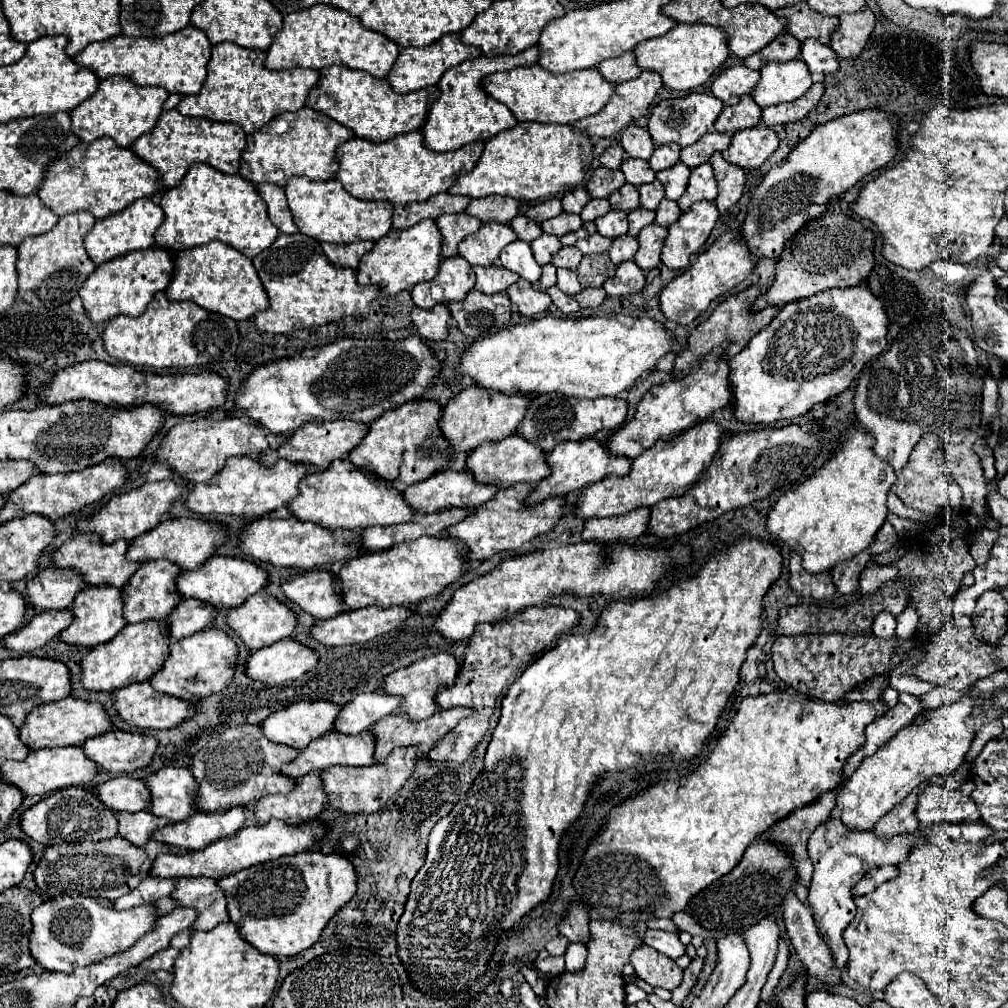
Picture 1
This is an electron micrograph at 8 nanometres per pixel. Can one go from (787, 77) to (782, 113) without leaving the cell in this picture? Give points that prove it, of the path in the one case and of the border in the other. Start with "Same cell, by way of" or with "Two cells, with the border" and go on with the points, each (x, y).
Two cells, with the border (762, 108), (778, 105), (778, 103), (795, 101), (802, 97), (813, 84)

